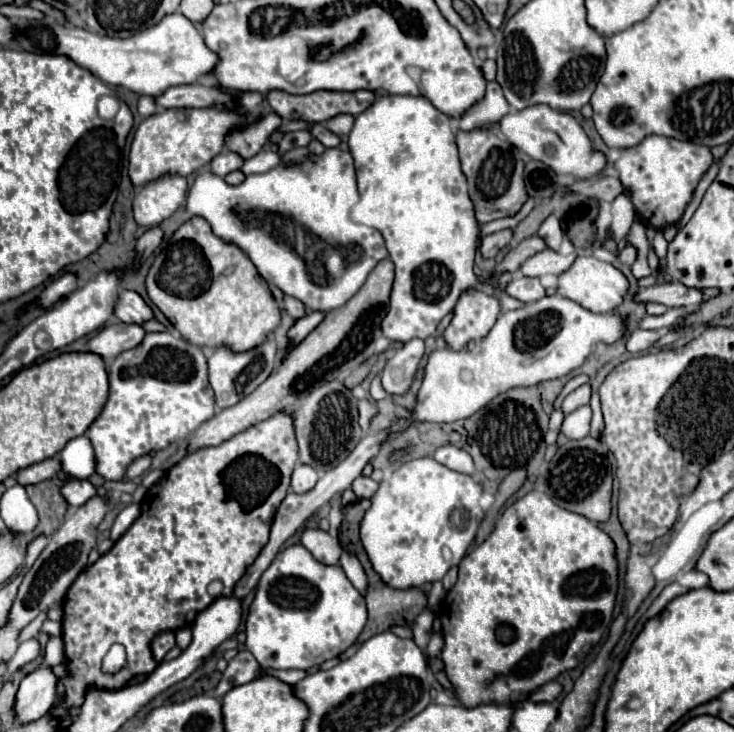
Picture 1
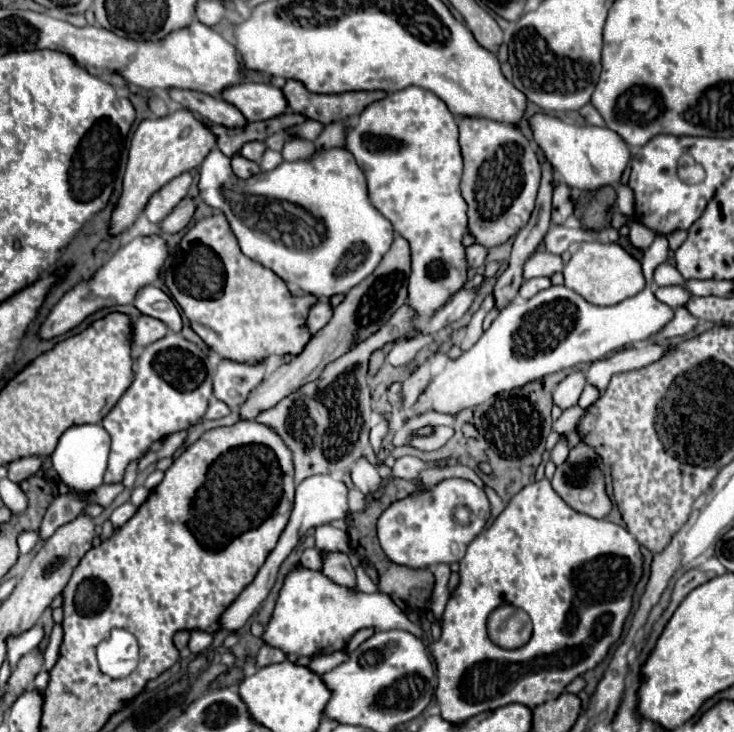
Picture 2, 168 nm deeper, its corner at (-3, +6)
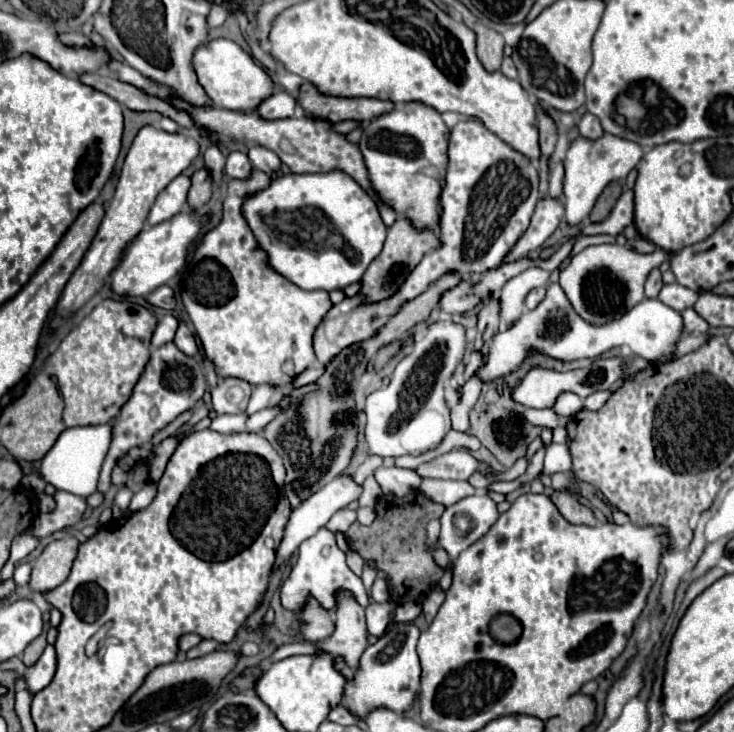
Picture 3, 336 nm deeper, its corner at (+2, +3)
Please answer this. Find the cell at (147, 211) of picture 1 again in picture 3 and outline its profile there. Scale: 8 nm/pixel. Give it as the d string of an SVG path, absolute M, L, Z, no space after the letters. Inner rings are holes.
M180 174L178 178L174 178L156 198L150 214L148 214L148 224L160 224L164 220L170 220L172 216L176 216L184 206L186 206L186 196L188 196L188 188L190 188L190 178Z

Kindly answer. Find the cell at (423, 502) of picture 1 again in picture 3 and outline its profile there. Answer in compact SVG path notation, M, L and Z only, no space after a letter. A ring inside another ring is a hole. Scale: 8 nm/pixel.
M478 492L468 496L444 510L440 518L442 530L438 546L448 552L450 560L456 560L462 550L472 546L490 530L498 516L496 502L488 494Z

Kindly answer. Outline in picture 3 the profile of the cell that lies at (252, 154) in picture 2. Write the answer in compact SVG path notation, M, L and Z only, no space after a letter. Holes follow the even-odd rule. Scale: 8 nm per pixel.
M252 146L248 150L248 158L250 158L254 168L258 168L258 170L262 170L266 174L274 174L274 172L280 170L280 158L272 150L268 150L264 146Z

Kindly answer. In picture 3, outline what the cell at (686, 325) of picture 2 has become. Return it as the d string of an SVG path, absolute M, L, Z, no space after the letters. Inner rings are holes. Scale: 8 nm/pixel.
M686 308L682 312L682 318L684 318L684 330L688 334L704 334L710 330L710 324L694 308Z

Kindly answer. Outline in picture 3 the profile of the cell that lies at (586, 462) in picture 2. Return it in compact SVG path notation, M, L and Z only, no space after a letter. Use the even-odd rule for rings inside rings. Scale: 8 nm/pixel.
M552 492L550 500L558 508L558 512L570 522L570 524L584 524L584 526L596 526L598 520L594 518L592 510L582 506L570 492Z

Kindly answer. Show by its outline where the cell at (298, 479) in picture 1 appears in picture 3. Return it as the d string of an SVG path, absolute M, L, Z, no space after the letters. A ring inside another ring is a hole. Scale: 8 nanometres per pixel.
M338 476L330 484L326 484L324 488L320 488L316 494L312 494L308 500L304 500L296 510L292 510L288 526L286 526L286 532L284 532L284 538L282 538L282 544L280 544L278 554L276 554L276 566L274 568L278 568L306 538L314 536L330 520L330 516L334 512L338 512L338 510L346 508L350 502L358 500L360 494L362 494L362 486L356 484L352 476Z

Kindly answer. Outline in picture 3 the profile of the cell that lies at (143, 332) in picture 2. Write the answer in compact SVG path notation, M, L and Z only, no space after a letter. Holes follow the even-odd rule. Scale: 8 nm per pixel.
M166 314L158 320L158 326L152 334L152 348L160 348L162 344L166 342L172 342L174 340L174 334L176 334L176 328L178 328L180 320L172 314Z

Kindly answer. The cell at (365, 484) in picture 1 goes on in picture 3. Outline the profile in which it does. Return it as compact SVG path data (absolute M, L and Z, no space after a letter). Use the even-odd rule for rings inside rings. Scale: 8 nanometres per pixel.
M452 450L444 456L438 456L422 466L416 472L422 478L442 478L442 480L468 480L478 470L478 460L470 450Z

